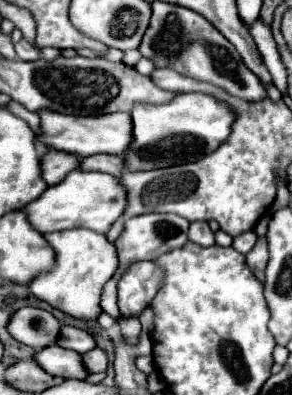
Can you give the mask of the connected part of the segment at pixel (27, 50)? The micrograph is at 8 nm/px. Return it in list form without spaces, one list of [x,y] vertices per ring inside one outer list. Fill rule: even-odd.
[[[24,38],[16,44],[16,54],[18,54],[20,60],[28,60],[28,62],[34,62],[34,60],[40,58],[40,50],[34,48],[34,46],[32,46],[28,40],[24,40]]]

